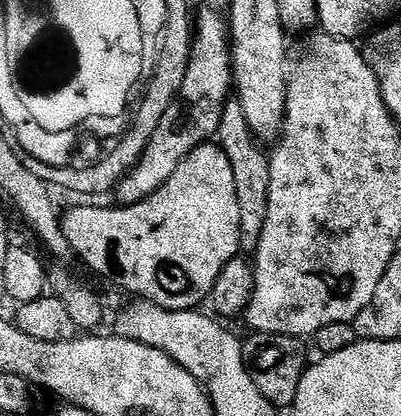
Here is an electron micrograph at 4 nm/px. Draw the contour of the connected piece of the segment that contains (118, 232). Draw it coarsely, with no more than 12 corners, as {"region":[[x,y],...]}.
{"region":[[220,143],[143,202],[73,208],[91,271],[168,312],[200,309],[242,251]]}

